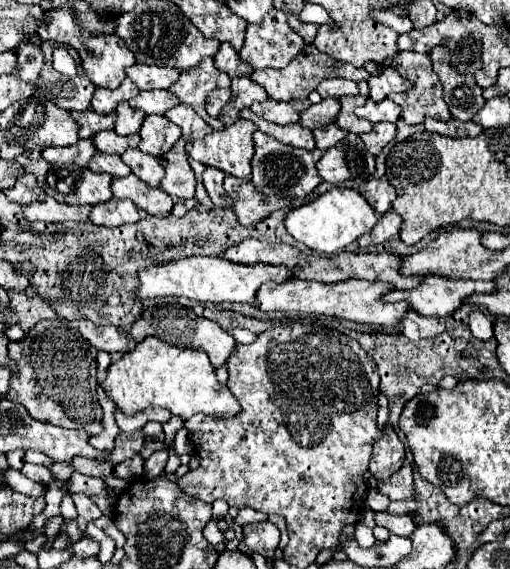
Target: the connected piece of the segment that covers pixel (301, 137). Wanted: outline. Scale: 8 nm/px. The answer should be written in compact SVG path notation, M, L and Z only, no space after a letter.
M244 108L240 112L240 118L246 118L246 120L252 120L256 124L256 128L284 144L290 144L294 148L306 148L306 150L314 150L316 144L314 144L314 138L312 138L312 130L300 126L300 124L288 124L288 126L278 126L278 124L272 124L272 122L266 122L266 120L260 120L250 108Z

